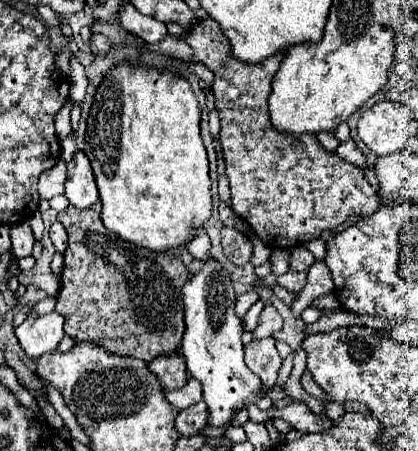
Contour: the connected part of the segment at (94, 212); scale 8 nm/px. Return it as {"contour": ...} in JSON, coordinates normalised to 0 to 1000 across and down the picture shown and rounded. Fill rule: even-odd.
{"contour":[[[232,446],[218,463],[179,463],[165,455],[136,477],[136,490],[151,494],[165,543],[156,557],[146,636],[136,650],[132,690],[156,703],[156,738],[189,761],[246,765],[261,783],[285,792],[323,792],[347,805],[361,805],[385,787],[428,787],[433,756],[443,738],[443,681],[433,636],[462,610],[423,565],[404,561],[361,561],[356,552],[333,552],[328,543],[304,543],[304,534],[275,525],[251,508],[242,490],[242,450]]]}

